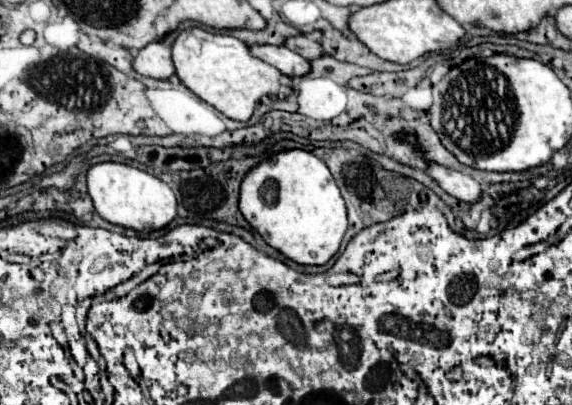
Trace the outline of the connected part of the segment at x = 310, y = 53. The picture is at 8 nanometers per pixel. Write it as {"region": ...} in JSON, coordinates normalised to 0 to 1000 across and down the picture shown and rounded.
{"region":[[[519,86],[519,91],[502,91],[495,106],[502,121],[512,121],[516,131],[523,131],[533,146],[554,146],[565,136],[565,121],[554,101],[544,101],[537,86]]]}

